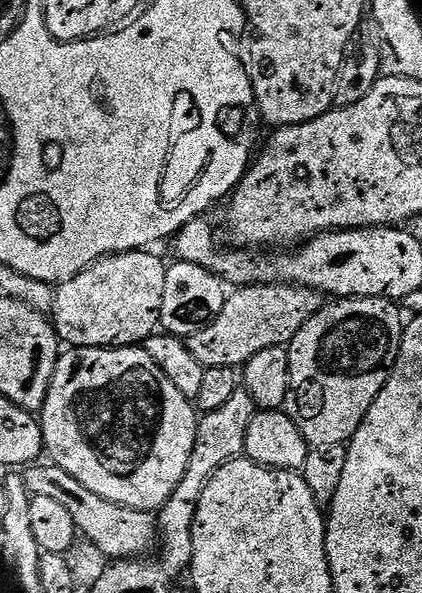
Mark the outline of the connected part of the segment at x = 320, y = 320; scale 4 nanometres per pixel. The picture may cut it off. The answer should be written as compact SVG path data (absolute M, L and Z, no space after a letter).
M352 297L339 299L331 304L335 305L324 304L312 315L305 327L297 331L287 349L291 372L289 415L311 447L347 445L357 427L361 427L377 395L388 388L389 375L401 360L399 348L403 342L405 321L404 318L399 318L400 306L396 302L386 301L383 297Z

